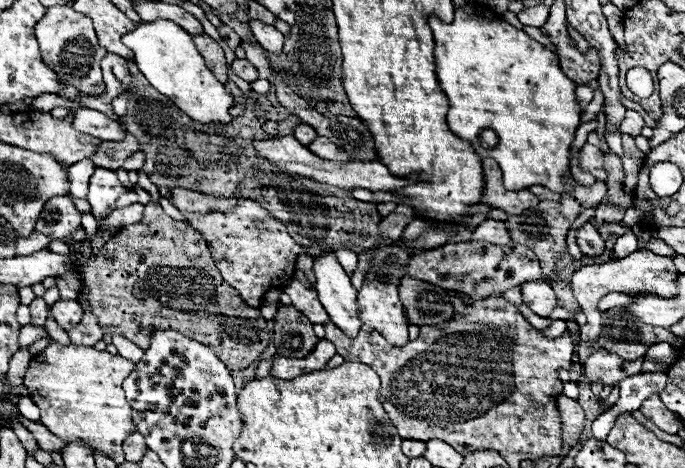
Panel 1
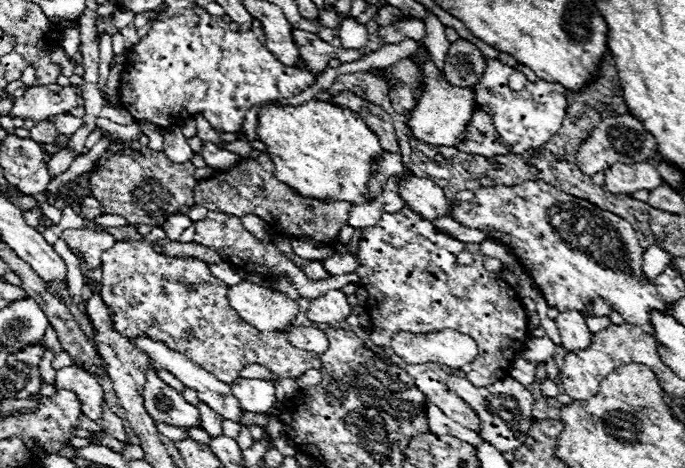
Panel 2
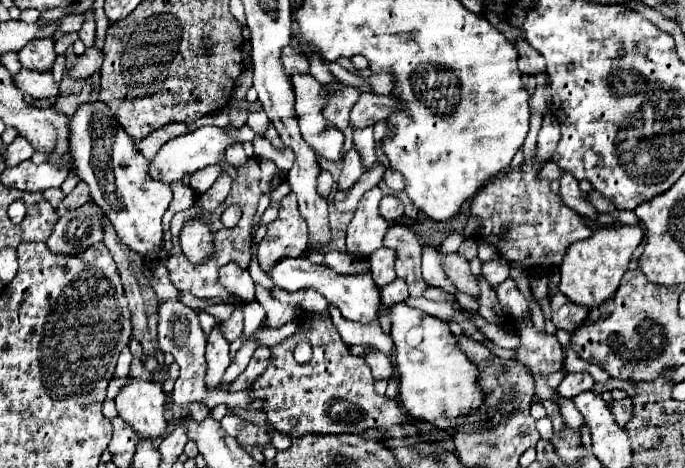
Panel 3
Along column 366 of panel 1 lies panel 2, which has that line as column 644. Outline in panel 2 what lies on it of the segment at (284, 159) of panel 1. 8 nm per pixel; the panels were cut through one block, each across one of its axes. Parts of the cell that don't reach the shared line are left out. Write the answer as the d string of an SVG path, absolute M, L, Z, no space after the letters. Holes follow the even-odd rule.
M648 162L612 164L604 170L604 188L612 194L634 194L638 190L654 190L662 184L658 170Z

